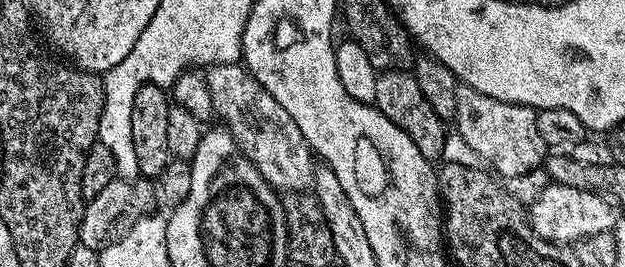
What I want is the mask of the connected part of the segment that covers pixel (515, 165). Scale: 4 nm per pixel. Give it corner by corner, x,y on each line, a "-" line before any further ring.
460,85
456,89
456,113
452,123
458,135
479,155
481,162
495,176
507,180
539,170
547,158
548,148
537,129
537,115
535,108
519,103
505,103

